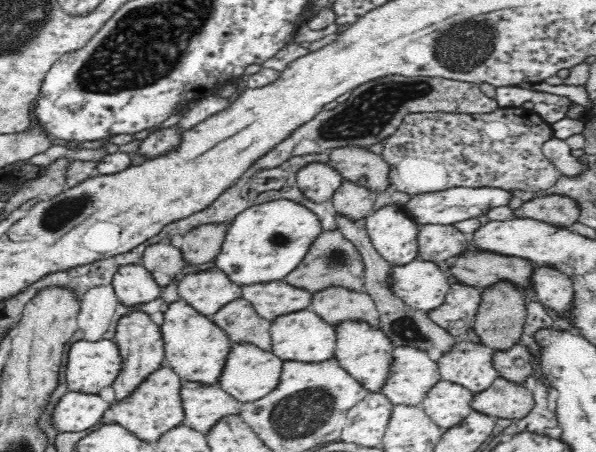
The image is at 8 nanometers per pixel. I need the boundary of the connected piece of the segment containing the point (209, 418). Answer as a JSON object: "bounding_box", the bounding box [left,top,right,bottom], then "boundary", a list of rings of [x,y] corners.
{"bounding_box":[180,381,242,435],"boundary":[[[182,381],[180,397],[184,407],[183,424],[205,435],[222,418],[242,412],[242,403],[224,391],[219,383]]]}

